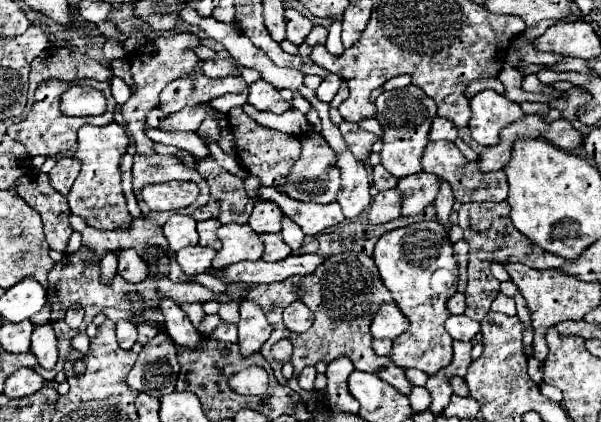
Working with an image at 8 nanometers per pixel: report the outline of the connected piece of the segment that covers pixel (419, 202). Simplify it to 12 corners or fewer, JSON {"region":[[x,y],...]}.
{"region":[[420,171],[400,179],[402,215],[434,203],[440,177]]}

